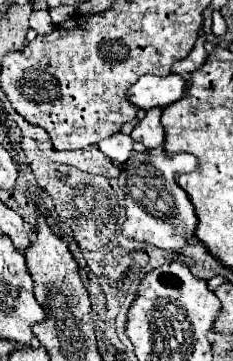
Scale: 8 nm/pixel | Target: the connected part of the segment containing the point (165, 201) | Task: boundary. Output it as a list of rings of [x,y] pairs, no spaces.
[[[151,151],[133,153],[121,167],[119,187],[127,201],[127,221],[123,225],[123,235],[135,241],[147,241],[161,249],[177,251],[185,247],[189,237],[193,237],[197,227],[197,215],[193,203],[185,191],[175,183],[177,173],[189,173],[197,167],[197,159],[189,153],[179,153],[167,157],[165,153],[153,157]]]

